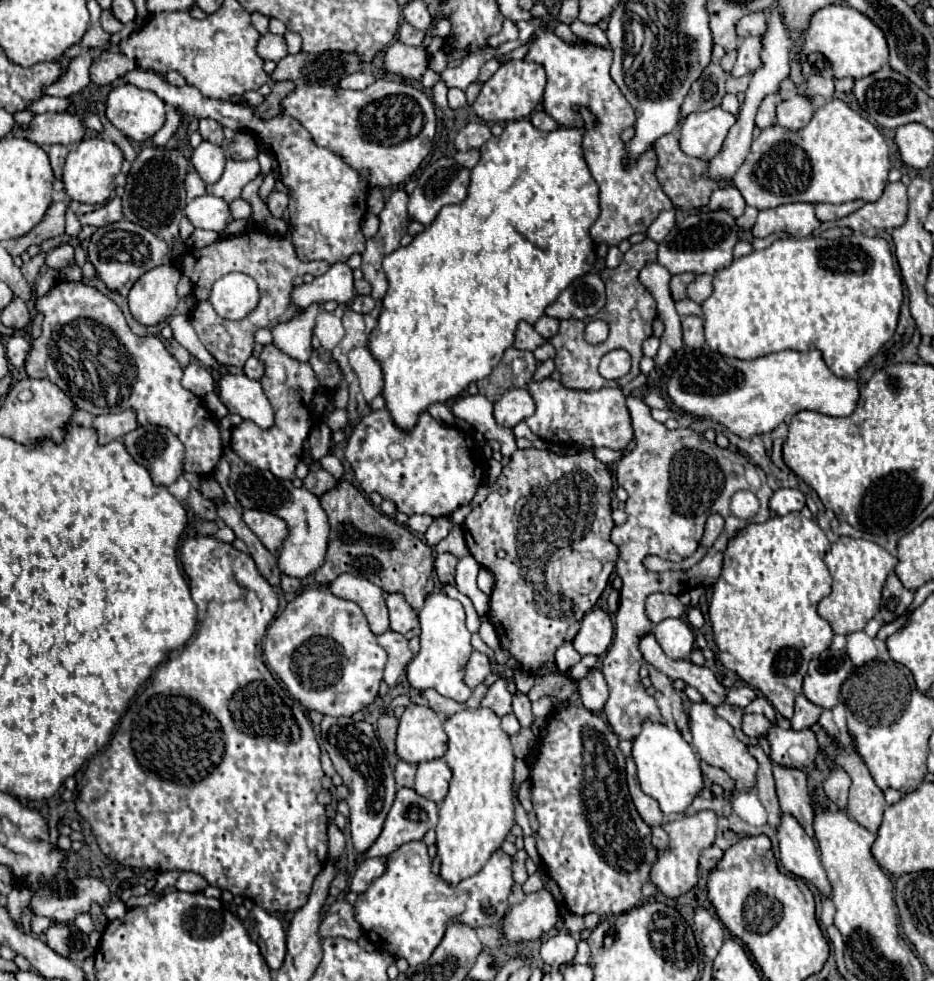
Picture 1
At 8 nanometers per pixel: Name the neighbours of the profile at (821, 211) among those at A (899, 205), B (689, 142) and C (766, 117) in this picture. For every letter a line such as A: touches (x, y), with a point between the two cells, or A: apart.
A: touches (844, 217)
B: apart
C: apart

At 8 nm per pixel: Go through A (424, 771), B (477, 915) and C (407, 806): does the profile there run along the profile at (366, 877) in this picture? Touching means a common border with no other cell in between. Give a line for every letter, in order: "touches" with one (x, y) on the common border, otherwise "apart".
A: apart
B: touches (377, 877)
C: touches (374, 856)

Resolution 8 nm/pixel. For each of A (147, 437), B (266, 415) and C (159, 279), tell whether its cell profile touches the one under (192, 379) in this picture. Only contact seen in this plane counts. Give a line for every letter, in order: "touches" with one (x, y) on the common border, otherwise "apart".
A: apart
B: touches (215, 383)
C: apart

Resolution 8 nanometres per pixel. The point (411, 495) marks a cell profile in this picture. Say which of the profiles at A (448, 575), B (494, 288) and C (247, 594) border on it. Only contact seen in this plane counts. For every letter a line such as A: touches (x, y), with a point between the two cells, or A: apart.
A: apart
B: touches (398, 425)
C: apart

